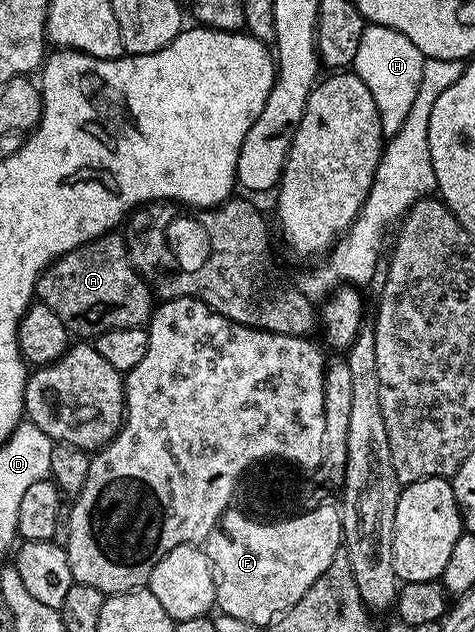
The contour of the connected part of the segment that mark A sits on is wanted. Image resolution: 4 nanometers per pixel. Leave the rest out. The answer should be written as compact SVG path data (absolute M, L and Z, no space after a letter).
M118 233L102 235L55 259L38 278L36 295L56 313L56 317L60 317L60 321L64 321L67 331L78 337L93 337L108 329L149 324L156 310L152 288L138 274L127 251L126 240Z

